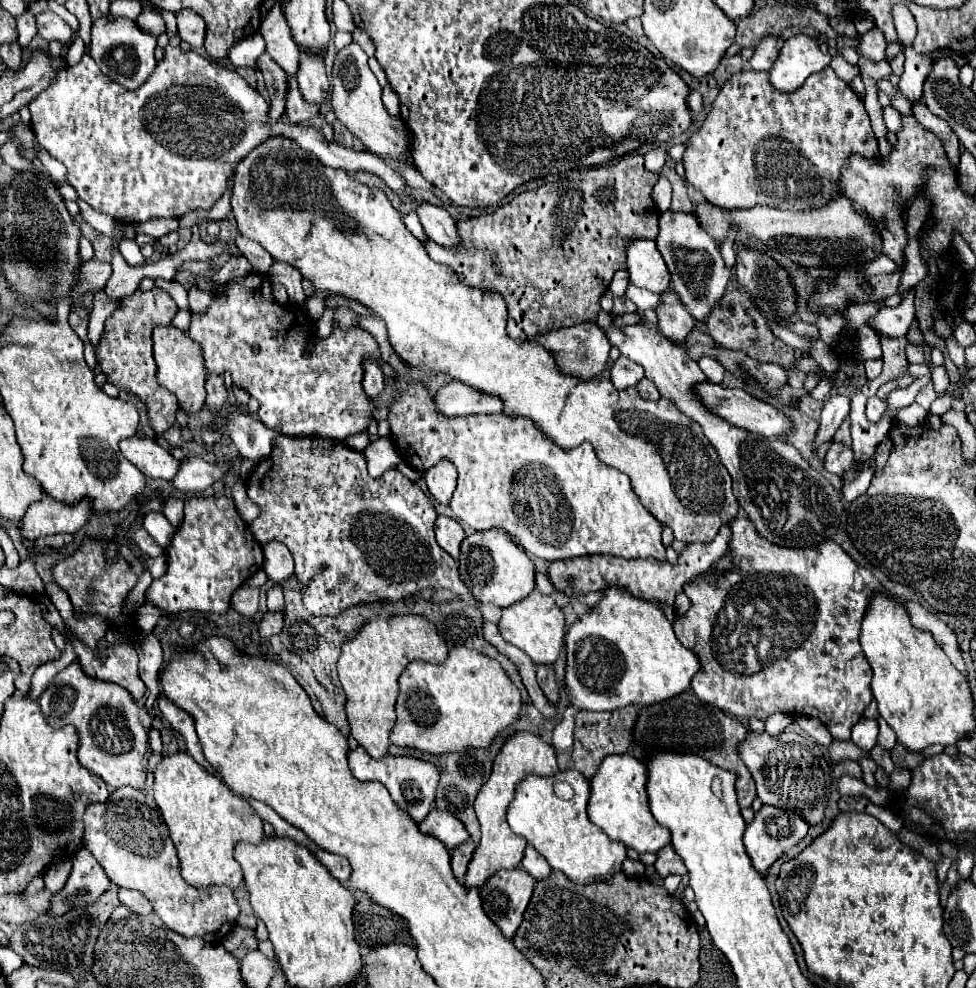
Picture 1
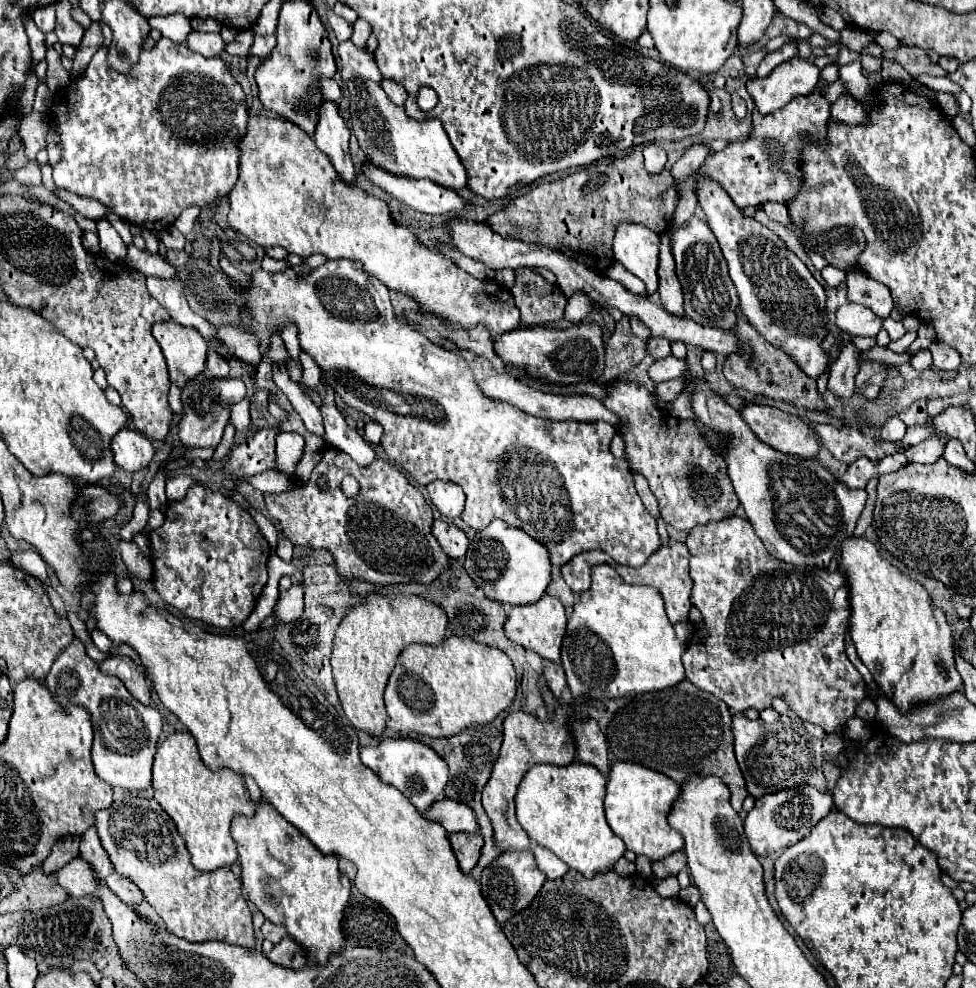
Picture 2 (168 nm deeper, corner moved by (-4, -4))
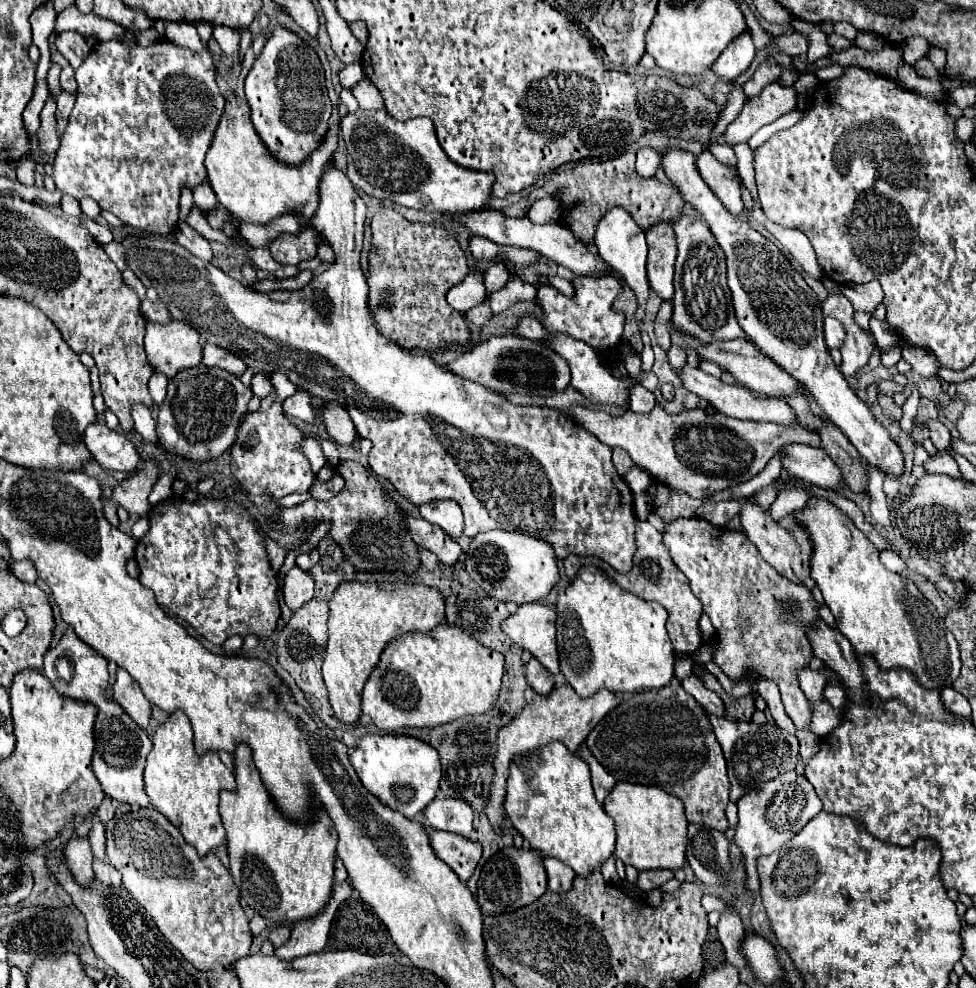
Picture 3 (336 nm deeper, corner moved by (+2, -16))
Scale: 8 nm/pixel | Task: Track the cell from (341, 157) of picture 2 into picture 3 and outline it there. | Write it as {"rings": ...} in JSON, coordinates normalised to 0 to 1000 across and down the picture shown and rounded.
{"rings":[[[340,168],[328,186],[328,204],[324,211],[324,217],[319,223],[310,223],[310,221],[302,215],[293,216],[273,228],[260,228],[256,226],[247,226],[245,233],[253,246],[259,250],[273,250],[277,245],[285,241],[289,236],[304,237],[311,227],[316,227],[318,231],[326,231],[326,235],[340,247],[342,257],[344,257],[344,265],[340,269],[336,269],[336,273],[332,273],[328,279],[322,279],[322,283],[318,287],[314,287],[309,294],[297,296],[297,294],[279,294],[279,296],[260,296],[254,287],[244,285],[236,279],[232,279],[225,271],[221,271],[219,267],[213,267],[197,257],[193,257],[193,253],[189,249],[184,249],[178,243],[172,241],[164,241],[164,239],[131,239],[135,243],[135,251],[129,253],[127,261],[129,261],[129,269],[145,283],[145,287],[150,291],[160,291],[162,302],[170,308],[170,312],[174,314],[174,320],[180,324],[189,324],[193,326],[197,332],[201,332],[207,340],[209,346],[219,346],[232,354],[236,354],[238,358],[242,358],[244,362],[248,362],[252,366],[252,370],[258,370],[262,377],[273,374],[273,377],[291,377],[295,381],[295,385],[301,391],[314,393],[318,399],[332,403],[332,405],[346,405],[348,409],[355,411],[359,423],[365,429],[365,435],[371,443],[379,443],[381,445],[381,455],[377,460],[377,470],[381,474],[381,478],[385,482],[391,482],[395,486],[402,488],[402,492],[408,496],[408,500],[412,500],[416,506],[420,506],[422,510],[430,512],[439,506],[467,506],[475,518],[475,540],[477,543],[488,543],[490,538],[500,538],[506,534],[512,536],[520,536],[520,538],[537,538],[539,543],[549,543],[549,545],[557,545],[561,547],[568,557],[570,557],[570,565],[578,567],[580,561],[592,561],[592,563],[613,563],[619,569],[623,569],[627,575],[641,579],[648,573],[648,563],[652,557],[652,549],[650,549],[650,512],[648,512],[648,498],[643,494],[643,490],[639,488],[639,484],[633,482],[631,474],[627,472],[627,455],[621,449],[615,449],[615,445],[611,445],[611,441],[607,441],[602,435],[590,431],[582,419],[578,419],[572,413],[564,413],[564,411],[527,411],[520,403],[516,403],[516,399],[508,399],[498,395],[492,389],[473,385],[471,381],[463,379],[461,374],[449,370],[443,366],[443,362],[439,358],[422,358],[420,354],[412,354],[408,348],[404,348],[402,344],[398,344],[395,340],[391,340],[389,336],[385,336],[383,328],[381,328],[381,318],[375,312],[377,308],[377,287],[375,287],[375,279],[369,273],[369,251],[371,251],[371,237],[373,237],[373,223],[375,223],[375,206],[369,200],[367,192],[363,190],[363,186],[355,180],[352,174],[348,174],[344,168]]]}

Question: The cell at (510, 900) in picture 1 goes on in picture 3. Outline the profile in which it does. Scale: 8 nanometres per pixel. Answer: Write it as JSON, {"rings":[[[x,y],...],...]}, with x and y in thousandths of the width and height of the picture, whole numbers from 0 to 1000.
{"rings":[[[514,858],[502,866],[494,879],[490,891],[490,915],[496,925],[525,923],[535,917],[545,915],[559,903],[559,881],[555,874],[555,864],[539,858]]]}

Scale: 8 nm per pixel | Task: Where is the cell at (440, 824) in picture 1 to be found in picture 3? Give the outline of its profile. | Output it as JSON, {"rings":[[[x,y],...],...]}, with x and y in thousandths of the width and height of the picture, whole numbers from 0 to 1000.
{"rings":[[[445,808],[434,820],[434,828],[447,840],[465,842],[477,848],[486,840],[486,820],[480,812],[467,808]]]}

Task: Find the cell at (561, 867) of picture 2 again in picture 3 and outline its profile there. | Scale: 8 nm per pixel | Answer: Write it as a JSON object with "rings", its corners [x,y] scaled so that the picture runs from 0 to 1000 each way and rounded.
{"rings":[[[559,868],[557,870],[559,877],[559,885],[561,885],[561,899],[566,903],[582,903],[586,901],[586,891],[590,887],[590,883],[586,879],[582,879],[578,872],[570,870],[570,868]]]}

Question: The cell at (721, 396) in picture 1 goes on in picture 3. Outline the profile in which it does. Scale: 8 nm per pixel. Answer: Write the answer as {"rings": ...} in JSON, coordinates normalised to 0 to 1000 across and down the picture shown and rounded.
{"rings":[[[809,449],[803,455],[805,455],[801,468],[803,474],[809,476],[820,486],[855,498],[859,498],[861,492],[865,490],[863,476],[842,453],[832,453],[826,449]]]}

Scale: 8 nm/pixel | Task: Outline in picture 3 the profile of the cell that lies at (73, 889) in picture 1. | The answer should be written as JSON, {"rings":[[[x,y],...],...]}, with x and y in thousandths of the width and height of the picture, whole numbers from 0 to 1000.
{"rings":[[[100,828],[94,832],[94,838],[92,838],[90,848],[92,848],[92,854],[94,854],[94,862],[96,862],[96,866],[100,866],[100,868],[109,868],[109,862],[107,862],[107,858],[109,858],[107,834],[105,834]]]}

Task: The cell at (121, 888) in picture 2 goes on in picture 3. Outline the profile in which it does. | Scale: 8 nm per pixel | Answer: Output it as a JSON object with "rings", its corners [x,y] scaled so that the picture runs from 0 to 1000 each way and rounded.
{"rings":[[[96,866],[96,887],[107,893],[107,895],[123,895],[123,883],[111,872],[111,870],[102,870]]]}

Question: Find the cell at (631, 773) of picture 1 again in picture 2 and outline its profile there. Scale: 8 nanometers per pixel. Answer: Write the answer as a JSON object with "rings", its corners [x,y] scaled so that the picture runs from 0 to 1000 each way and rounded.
{"rings":[[[633,769],[627,773],[623,783],[621,810],[619,810],[621,832],[627,838],[627,842],[639,850],[643,860],[660,864],[666,870],[678,870],[682,864],[695,862],[701,856],[699,846],[693,840],[689,840],[682,832],[682,824],[689,812],[695,808],[695,804],[697,796],[691,789],[666,777]]]}

